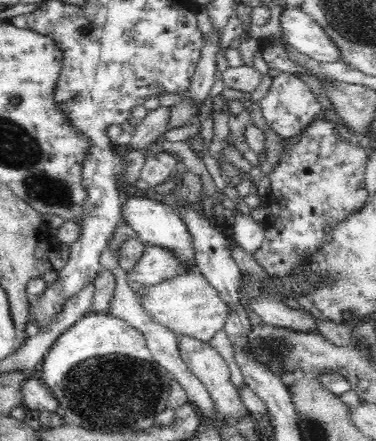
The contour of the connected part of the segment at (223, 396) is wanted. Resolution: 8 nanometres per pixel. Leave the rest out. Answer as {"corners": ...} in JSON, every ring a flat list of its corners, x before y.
{"corners":[[178,335,177,337,182,361,188,366,190,372,206,386,210,399,214,401,216,411,233,422,246,417,250,411,241,400,235,383,230,379,228,362,222,357,221,353,212,348,210,343,204,343,194,339,194,337,188,335]]}

